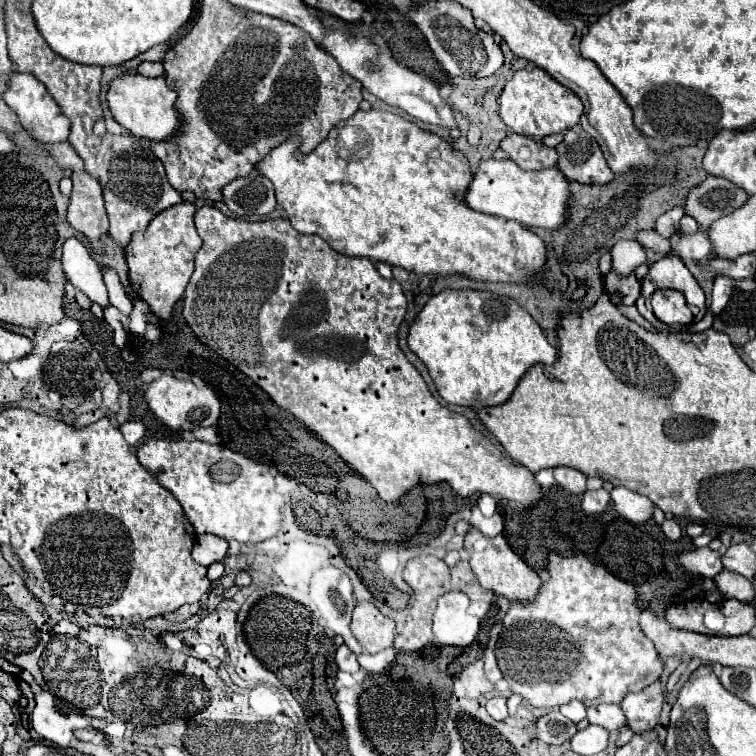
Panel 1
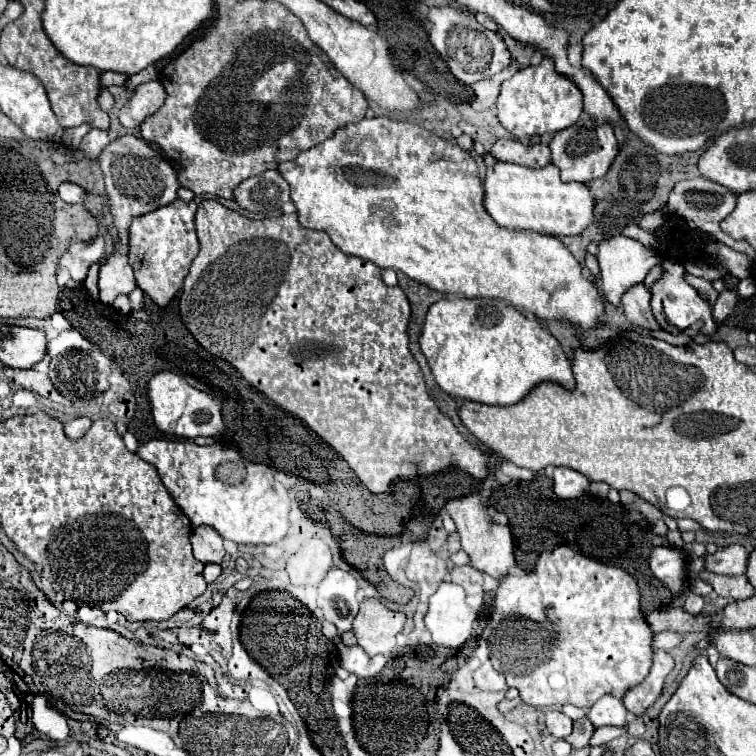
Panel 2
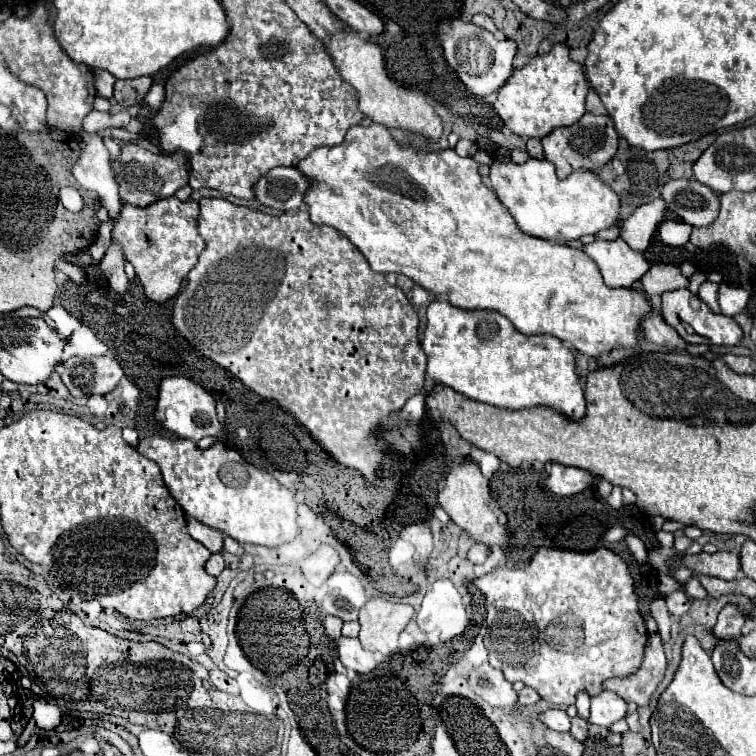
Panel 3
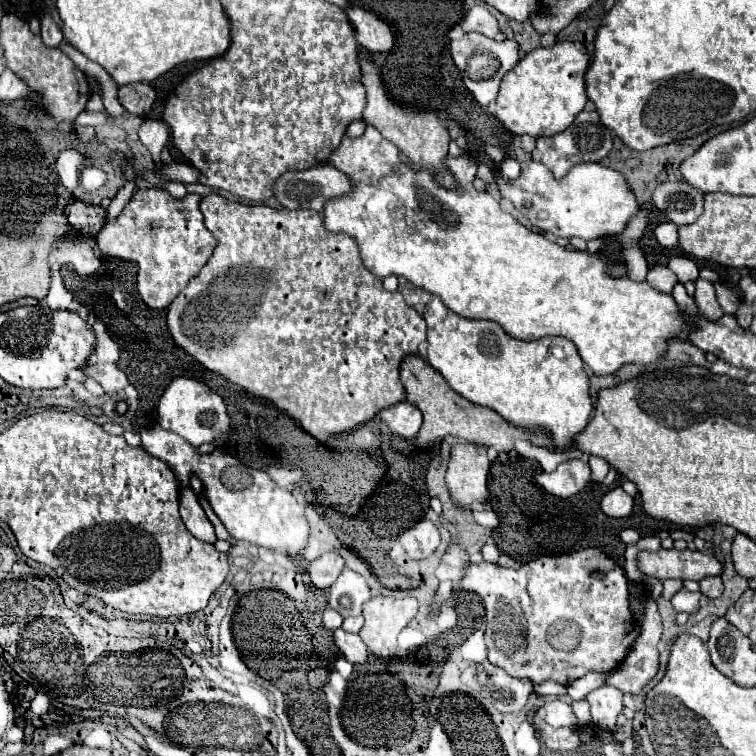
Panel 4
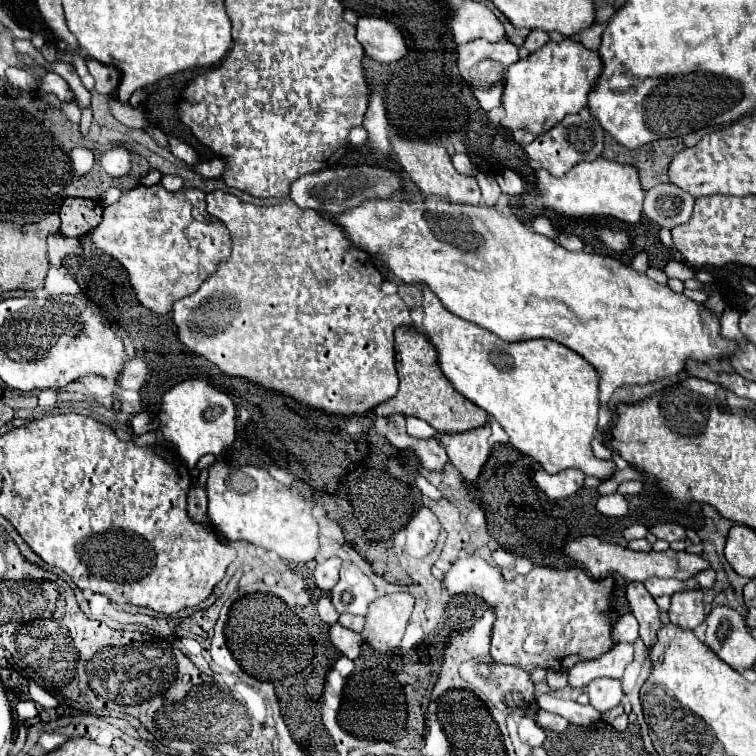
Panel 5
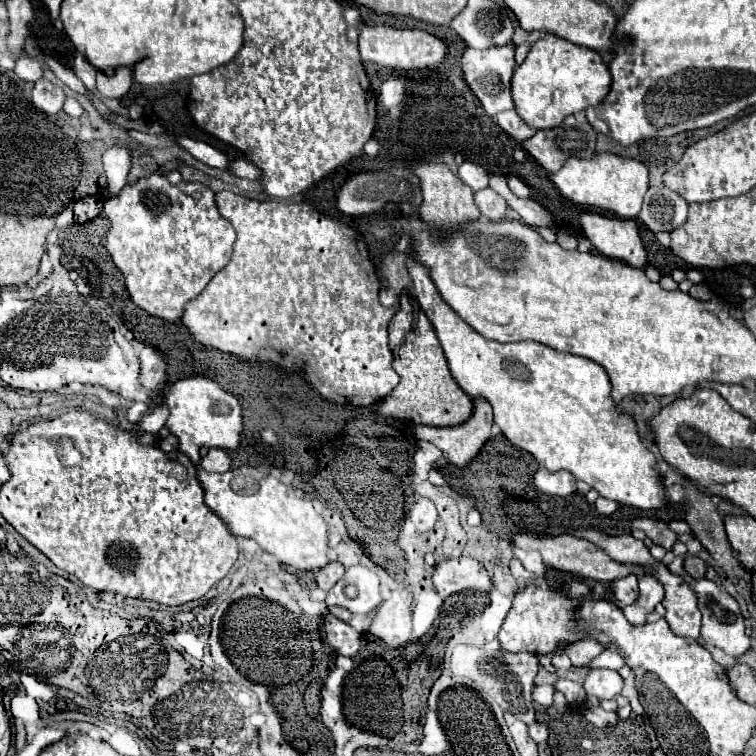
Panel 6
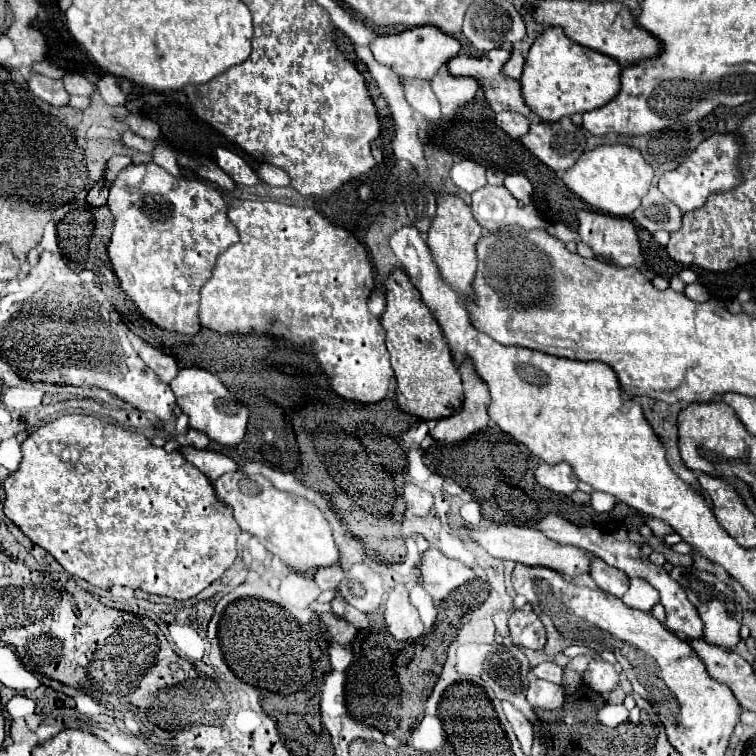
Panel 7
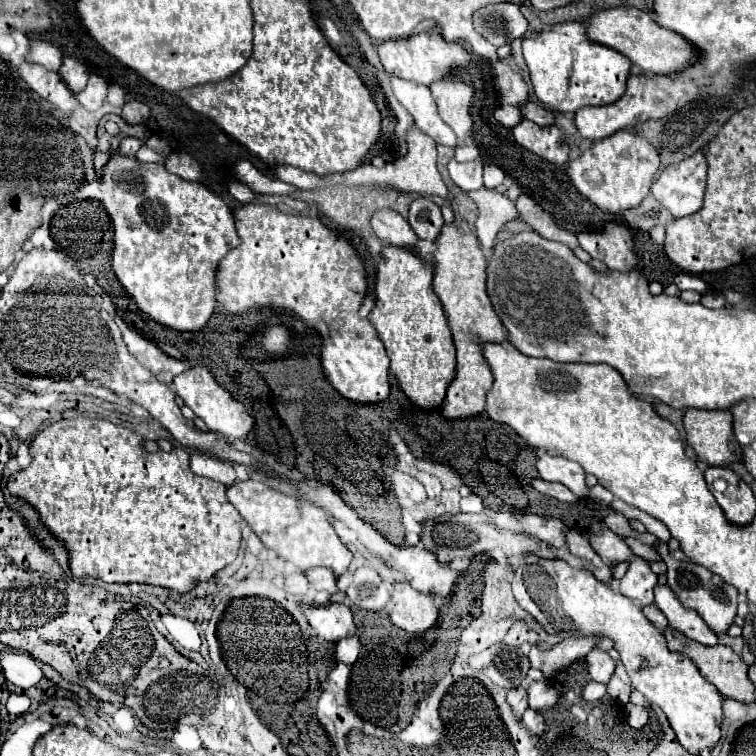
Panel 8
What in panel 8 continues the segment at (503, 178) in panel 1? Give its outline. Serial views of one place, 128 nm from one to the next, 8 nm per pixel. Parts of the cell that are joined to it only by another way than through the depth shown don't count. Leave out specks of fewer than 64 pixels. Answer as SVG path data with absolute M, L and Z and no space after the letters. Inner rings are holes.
M618 130L612 136L594 142L590 150L570 162L566 172L580 194L584 194L604 212L618 214L626 208L636 208L644 200L644 196L650 192L658 168L660 156L650 140L638 136L632 130Z

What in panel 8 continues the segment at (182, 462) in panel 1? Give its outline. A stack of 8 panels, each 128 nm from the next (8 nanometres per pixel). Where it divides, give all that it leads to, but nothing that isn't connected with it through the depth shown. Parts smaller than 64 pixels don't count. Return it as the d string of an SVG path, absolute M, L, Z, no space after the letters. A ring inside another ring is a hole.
M258 480L236 482L234 486L228 488L228 498L236 506L236 510L246 518L252 530L260 536L260 540L268 548L272 548L280 558L292 562L298 570L306 572L308 568L322 566L322 568L334 570L336 578L340 578L348 570L352 562L352 552L338 538L326 514L314 504L308 504L292 496L284 496L278 490Z

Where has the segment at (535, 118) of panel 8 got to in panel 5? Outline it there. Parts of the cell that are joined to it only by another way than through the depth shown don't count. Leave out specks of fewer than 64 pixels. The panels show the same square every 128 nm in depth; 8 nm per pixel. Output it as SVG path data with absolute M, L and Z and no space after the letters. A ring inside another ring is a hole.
M474 40L474 42L458 46L458 70L460 70L460 76L468 82L468 86L472 88L474 96L478 98L480 106L486 112L490 112L492 108L502 104L502 88L504 88L506 72L518 60L520 60L518 48L514 44L510 44L508 40L500 40L496 44L490 44L486 40Z

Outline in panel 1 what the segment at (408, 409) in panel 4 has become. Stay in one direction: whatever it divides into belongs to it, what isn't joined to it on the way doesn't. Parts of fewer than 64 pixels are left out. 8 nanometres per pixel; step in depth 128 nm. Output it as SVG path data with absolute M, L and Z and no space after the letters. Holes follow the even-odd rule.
M468 290L468 296L458 292L440 292L432 296L418 314L418 320L410 326L408 346L426 364L440 396L448 404L470 408L504 404L532 366L552 366L558 360L558 350L546 340L544 332L526 310L522 310L508 296L498 296L484 290Z

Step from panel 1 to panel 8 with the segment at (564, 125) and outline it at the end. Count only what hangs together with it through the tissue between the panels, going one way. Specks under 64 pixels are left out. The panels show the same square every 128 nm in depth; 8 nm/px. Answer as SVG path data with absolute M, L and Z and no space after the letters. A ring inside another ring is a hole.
M562 22L550 30L542 30L534 38L524 38L522 50L534 94L550 110L576 112L584 106L604 106L616 102L626 90L630 60L618 50L590 40L582 22Z

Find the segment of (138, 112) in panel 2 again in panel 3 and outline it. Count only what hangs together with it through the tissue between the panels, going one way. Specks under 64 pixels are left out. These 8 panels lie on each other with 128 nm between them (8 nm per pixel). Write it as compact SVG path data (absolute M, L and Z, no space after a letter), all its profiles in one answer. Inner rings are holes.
M154 84L154 86L150 88L150 92L146 94L146 98L144 98L144 102L146 102L150 108L154 108L154 110L160 108L162 100L164 100L164 88L162 88L160 84ZM92 110L83 120L82 129L89 133L100 132L108 128L124 128L128 126L126 110L109 113Z

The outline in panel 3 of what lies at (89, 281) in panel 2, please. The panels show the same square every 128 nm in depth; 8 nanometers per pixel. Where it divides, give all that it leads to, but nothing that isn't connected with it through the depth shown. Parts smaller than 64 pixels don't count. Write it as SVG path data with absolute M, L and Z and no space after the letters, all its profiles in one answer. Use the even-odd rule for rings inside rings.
M110 218L108 222L104 222L100 228L98 228L98 234L96 234L96 240L94 244L90 246L90 252L92 252L92 258L96 262L102 260L102 256L106 254L108 246L110 246L110 234L112 234L112 226L114 226L114 220Z

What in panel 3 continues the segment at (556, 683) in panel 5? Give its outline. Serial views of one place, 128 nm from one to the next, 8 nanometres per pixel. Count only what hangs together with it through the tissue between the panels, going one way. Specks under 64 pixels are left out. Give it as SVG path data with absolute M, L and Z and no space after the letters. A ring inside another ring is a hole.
M524 687L522 691L518 693L518 703L520 705L534 705L540 700L538 693L530 688Z

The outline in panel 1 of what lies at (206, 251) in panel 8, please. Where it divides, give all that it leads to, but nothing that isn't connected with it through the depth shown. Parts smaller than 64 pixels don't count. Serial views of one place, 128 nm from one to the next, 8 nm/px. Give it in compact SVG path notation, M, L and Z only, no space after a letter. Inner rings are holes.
M182 202L174 208L168 208L166 212L160 212L158 216L154 216L146 230L134 232L132 242L126 248L126 262L132 288L142 300L150 304L152 312L160 318L170 318L174 304L182 298L184 288L194 272L194 254L202 246L202 240L196 234L192 220L194 212L196 206L190 202ZM156 282L162 282L162 288L158 288Z

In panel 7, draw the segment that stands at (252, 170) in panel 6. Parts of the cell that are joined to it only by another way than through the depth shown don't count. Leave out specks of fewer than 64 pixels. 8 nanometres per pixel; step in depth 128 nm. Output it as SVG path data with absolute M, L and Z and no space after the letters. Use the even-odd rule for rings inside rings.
M262 164L258 168L258 176L270 186L290 186L290 176L282 168L272 164Z

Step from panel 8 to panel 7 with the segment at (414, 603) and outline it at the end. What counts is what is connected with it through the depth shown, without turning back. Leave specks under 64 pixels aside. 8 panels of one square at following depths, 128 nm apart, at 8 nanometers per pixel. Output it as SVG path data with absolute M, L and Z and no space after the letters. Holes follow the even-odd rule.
M354 564L340 582L340 594L356 610L370 614L378 610L384 600L382 578L368 564ZM394 586L388 594L384 620L388 624L390 634L396 640L416 640L424 634L424 624L418 618L416 606L408 598L406 586Z

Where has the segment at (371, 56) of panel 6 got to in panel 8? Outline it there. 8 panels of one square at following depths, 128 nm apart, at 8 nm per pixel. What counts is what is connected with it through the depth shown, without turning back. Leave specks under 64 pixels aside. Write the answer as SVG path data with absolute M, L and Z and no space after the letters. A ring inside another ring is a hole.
M424 32L424 34L412 36L410 40L384 42L378 46L378 54L386 72L424 86L430 86L432 82L438 82L450 76L456 68L464 68L464 48L456 42L452 44L444 42L444 38L438 32Z

